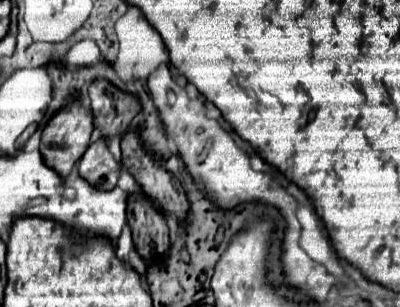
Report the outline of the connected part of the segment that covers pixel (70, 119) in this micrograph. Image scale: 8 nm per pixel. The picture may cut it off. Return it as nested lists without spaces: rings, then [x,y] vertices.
[[[75,101],[75,105],[67,105],[67,109],[61,109],[59,113],[55,113],[41,133],[41,155],[45,163],[53,167],[61,177],[67,177],[75,161],[85,153],[93,129],[95,127],[91,121],[91,111],[83,107],[81,101]]]

